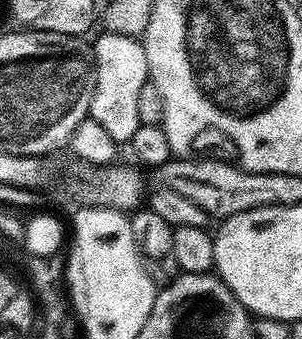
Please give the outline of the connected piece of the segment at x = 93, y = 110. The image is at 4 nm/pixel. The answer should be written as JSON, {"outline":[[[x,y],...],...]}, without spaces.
{"outline":[[[105,32],[99,35],[99,38],[92,42],[96,88],[92,92],[88,117],[102,125],[115,142],[126,144],[140,126],[138,97],[140,88],[144,88],[150,77],[148,56],[145,45],[139,39]]]}

